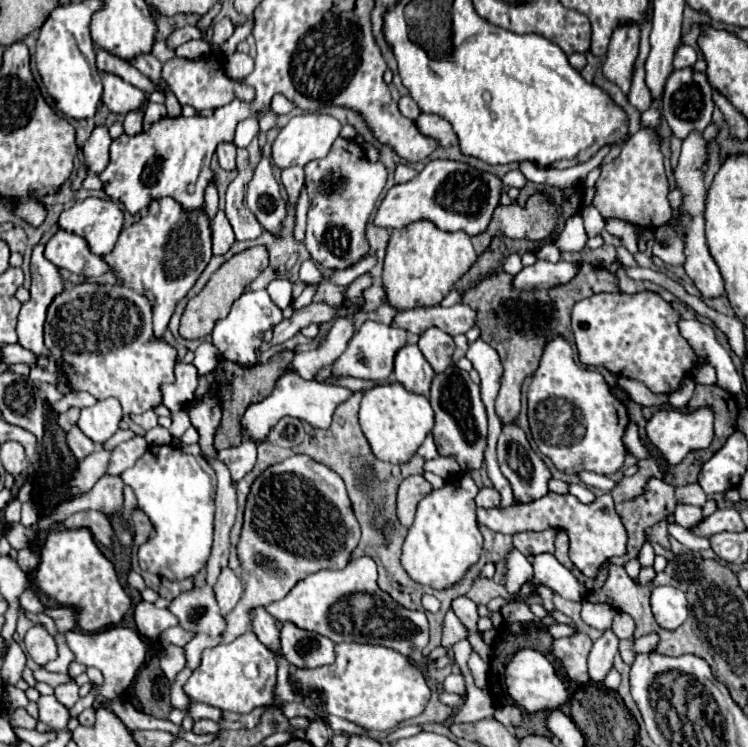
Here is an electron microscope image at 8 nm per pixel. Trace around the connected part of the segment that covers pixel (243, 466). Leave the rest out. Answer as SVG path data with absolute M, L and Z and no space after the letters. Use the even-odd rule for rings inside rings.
M244 438L238 446L220 450L218 456L220 460L224 460L232 472L232 480L238 482L246 472L250 472L256 464L256 448L258 442L252 438Z

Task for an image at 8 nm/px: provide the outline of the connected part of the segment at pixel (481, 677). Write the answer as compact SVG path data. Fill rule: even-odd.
M472 652L470 654L470 660L468 660L468 666L470 666L472 676L476 680L476 686L484 686L486 676L488 676L488 664L476 652Z

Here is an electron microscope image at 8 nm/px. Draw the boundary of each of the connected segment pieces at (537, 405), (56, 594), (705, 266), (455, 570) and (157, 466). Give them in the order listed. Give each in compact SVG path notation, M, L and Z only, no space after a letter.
M562 338L550 340L546 344L544 356L540 360L540 368L536 370L532 384L528 388L528 420L538 450L544 456L548 456L560 472L578 474L582 470L590 470L594 474L610 476L618 472L624 464L627 450L622 438L629 423L626 406L612 396L610 386L596 370L586 370L582 364L574 362L572 348Z
M90 530L50 532L40 554L40 564L32 576L34 586L62 606L76 610L76 622L84 632L96 632L104 626L118 624L130 610L130 598L120 586L112 562L100 552Z
M694 130L690 132L684 140L682 140L682 154L680 154L680 162L674 170L676 174L676 182L678 188L682 192L682 204L678 206L678 216L674 216L670 220L670 226L676 230L676 234L680 234L682 242L684 242L684 254L686 254L686 262L684 262L684 270L686 274L692 278L692 282L696 284L696 288L702 292L704 298L716 298L724 294L724 280L722 274L716 266L716 262L712 260L708 246L706 246L706 238L704 238L704 204L706 204L706 188L704 188L704 170L702 166L706 164L706 142L702 138L702 132Z
M462 474L460 478L446 482L444 488L430 492L420 500L414 524L408 530L408 536L402 546L402 568L408 576L424 586L434 590L452 588L460 584L466 570L480 560L482 554L482 534L476 522L476 504L474 498L478 494L478 486L470 478L470 474Z
M150 446L146 454L126 472L120 474L124 484L132 486L138 498L138 508L146 512L154 526L154 534L146 544L140 546L138 562L140 568L152 574L158 574L168 580L186 580L194 578L208 562L212 548L212 530L214 530L214 488L210 476L200 468L198 460L190 454L184 454L174 446Z

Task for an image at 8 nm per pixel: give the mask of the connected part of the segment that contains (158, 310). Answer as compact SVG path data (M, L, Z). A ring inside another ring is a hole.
M170 196L152 200L150 206L142 212L140 220L122 230L116 248L102 256L102 260L112 268L124 286L148 298L152 306L156 338L164 338L176 304L190 292L192 284L208 266L210 258L212 230L204 208L184 210L182 204Z

